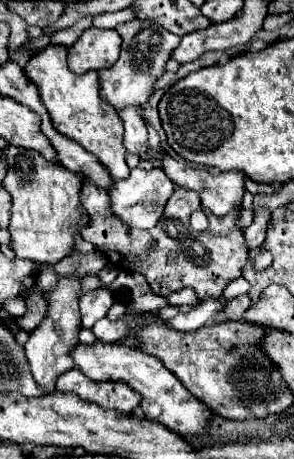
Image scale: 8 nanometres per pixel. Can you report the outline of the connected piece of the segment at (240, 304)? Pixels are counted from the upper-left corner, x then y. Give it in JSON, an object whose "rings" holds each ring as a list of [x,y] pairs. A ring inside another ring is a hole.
{"rings":[[[241,295],[241,297],[237,297],[237,299],[227,301],[227,305],[223,307],[221,313],[227,317],[227,321],[241,321],[241,317],[243,317],[243,313],[249,309],[249,305],[251,305],[249,297],[247,297],[247,295]]]}

